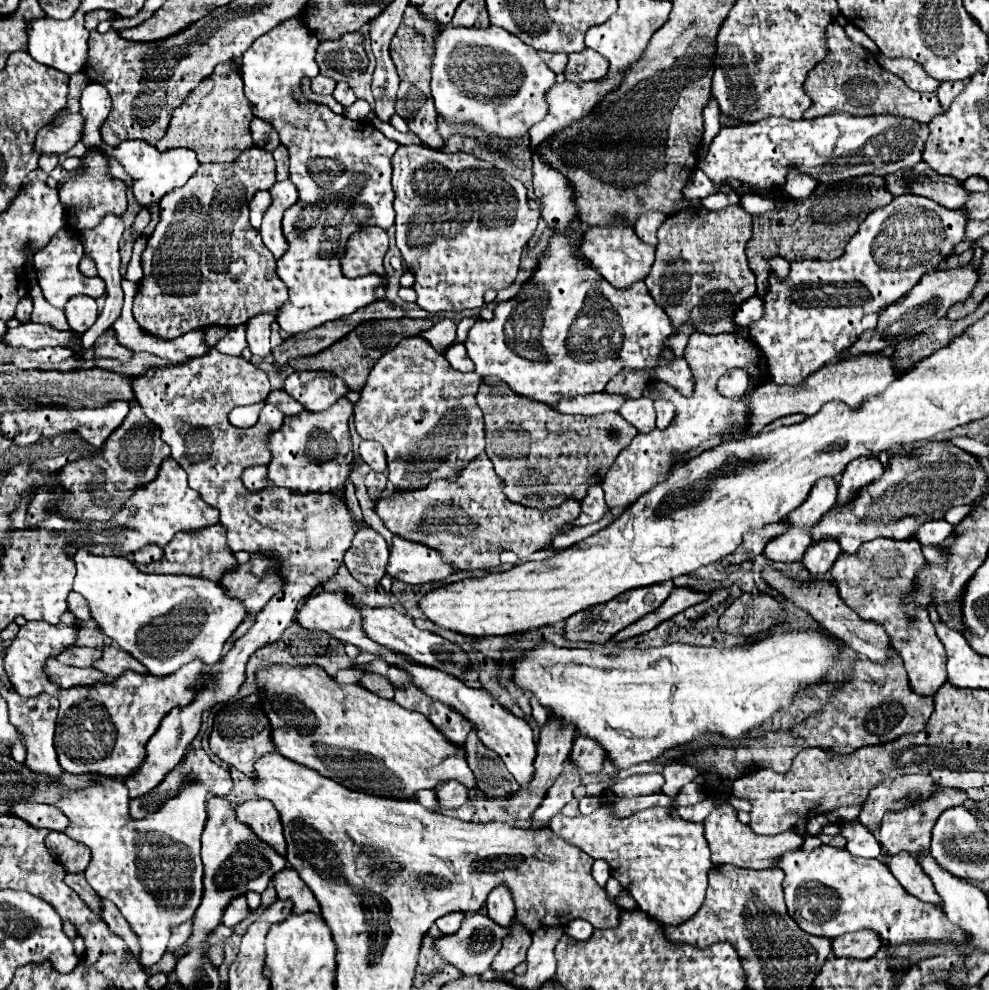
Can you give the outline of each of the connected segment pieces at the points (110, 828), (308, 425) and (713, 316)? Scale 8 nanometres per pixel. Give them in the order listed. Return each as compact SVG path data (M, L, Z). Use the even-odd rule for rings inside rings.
M188 774L180 784L178 794L168 802L164 802L160 810L152 812L144 820L132 820L128 814L128 800L130 800L128 788L124 786L124 782L104 776L92 776L92 780L94 780L92 786L64 792L60 800L54 802L54 806L70 822L64 834L76 842L82 842L92 852L92 860L84 872L88 884L96 890L100 898L106 898L118 906L118 910L130 924L132 932L140 938L140 962L142 962L140 966L150 968L166 952L172 934L170 930L190 920L196 908L200 906L200 898L204 890L202 862L200 862L200 834L204 830L208 790L194 774Z
M340 398L338 402L334 402L328 410L324 412L302 412L300 416L294 418L286 418L284 426L272 434L270 438L270 450L272 450L272 462L268 464L268 478L276 484L276 486L286 486L296 490L298 494L304 492L332 492L342 496L346 490L346 482L350 478L352 466L354 466L354 452L352 452L352 438L348 432L348 420L352 414L352 402L348 402L346 398ZM312 442L316 442L316 452L318 456L314 456L314 448Z
M740 204L724 210L690 206L664 220L658 230L656 262L644 282L674 326L692 320L704 334L730 332L736 326L732 322L736 308L756 294L756 278L744 254L750 236L752 216Z

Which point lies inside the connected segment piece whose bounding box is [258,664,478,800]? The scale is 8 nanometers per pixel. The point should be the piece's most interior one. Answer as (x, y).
(366, 743)

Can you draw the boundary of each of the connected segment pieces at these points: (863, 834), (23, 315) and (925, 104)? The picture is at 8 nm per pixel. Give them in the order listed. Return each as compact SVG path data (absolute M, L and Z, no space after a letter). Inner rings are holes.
M852 820L852 822L840 824L840 834L848 840L846 850L852 856L864 856L864 858L880 858L882 856L876 836L872 832L864 830L864 826L860 826L860 822Z
M24 296L24 300L20 300L20 304L18 304L18 310L16 310L14 318L24 324L24 322L30 320L30 312L32 312L32 300L28 296Z
M828 24L826 32L828 32L828 50L830 52L812 68L812 72L808 72L808 78L804 82L804 92L812 100L812 106L804 112L806 120L812 120L812 118L818 118L824 114L832 114L832 112L850 112L850 114L860 114L860 116L886 112L886 114L896 114L896 116L908 116L918 122L930 122L932 118L936 118L944 112L936 94L908 90L908 86L904 86L904 82L900 82L900 78L884 72L876 64L876 58L872 52L864 50L860 44L854 44L846 36L842 26ZM854 50L860 50L860 56L852 54Z

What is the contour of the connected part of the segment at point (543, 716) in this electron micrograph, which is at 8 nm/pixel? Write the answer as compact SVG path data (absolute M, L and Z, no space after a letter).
M534 697L530 699L530 705L532 707L532 716L535 721L538 723L539 727L544 726L548 720L547 710Z

